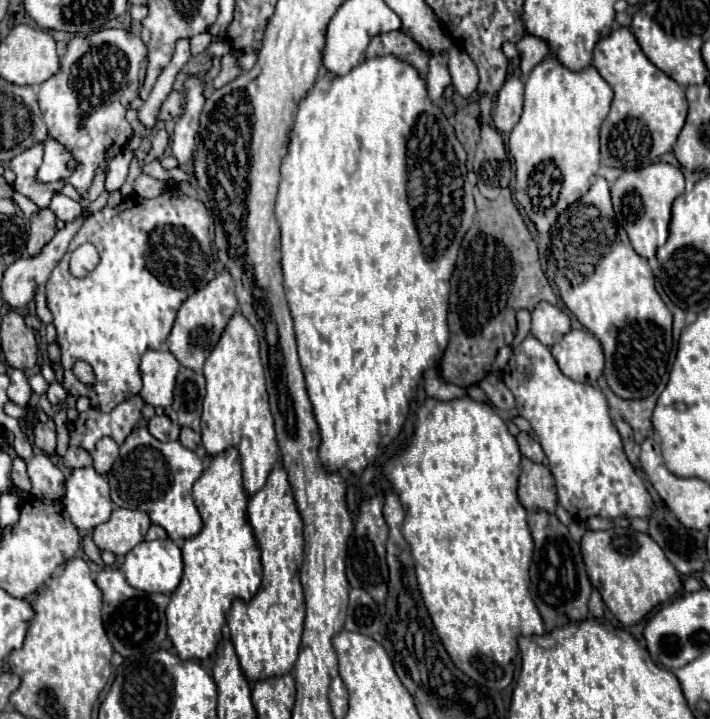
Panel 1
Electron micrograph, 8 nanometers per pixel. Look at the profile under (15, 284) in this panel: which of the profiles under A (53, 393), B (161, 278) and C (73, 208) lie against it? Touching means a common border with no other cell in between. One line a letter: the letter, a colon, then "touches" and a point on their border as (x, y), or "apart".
A: apart
B: touches (64, 252)
C: touches (74, 220)

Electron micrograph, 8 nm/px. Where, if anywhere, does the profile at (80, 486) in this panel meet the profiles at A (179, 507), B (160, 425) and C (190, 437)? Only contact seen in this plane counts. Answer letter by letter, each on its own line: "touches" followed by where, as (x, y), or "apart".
A: touches (109, 491)
B: apart
C: apart

